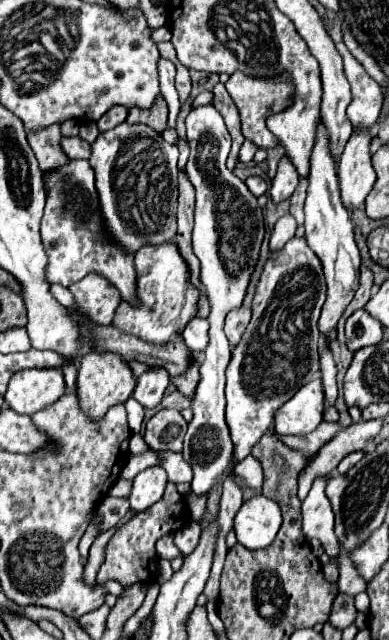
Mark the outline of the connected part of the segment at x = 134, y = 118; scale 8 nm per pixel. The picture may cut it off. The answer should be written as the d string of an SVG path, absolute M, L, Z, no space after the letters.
M160 96L160 100L156 102L154 108L150 110L140 110L140 108L132 108L128 112L128 118L126 122L128 124L146 124L150 128L154 128L156 132L164 132L166 130L166 118L168 118L168 108L166 108L166 102L164 98Z

